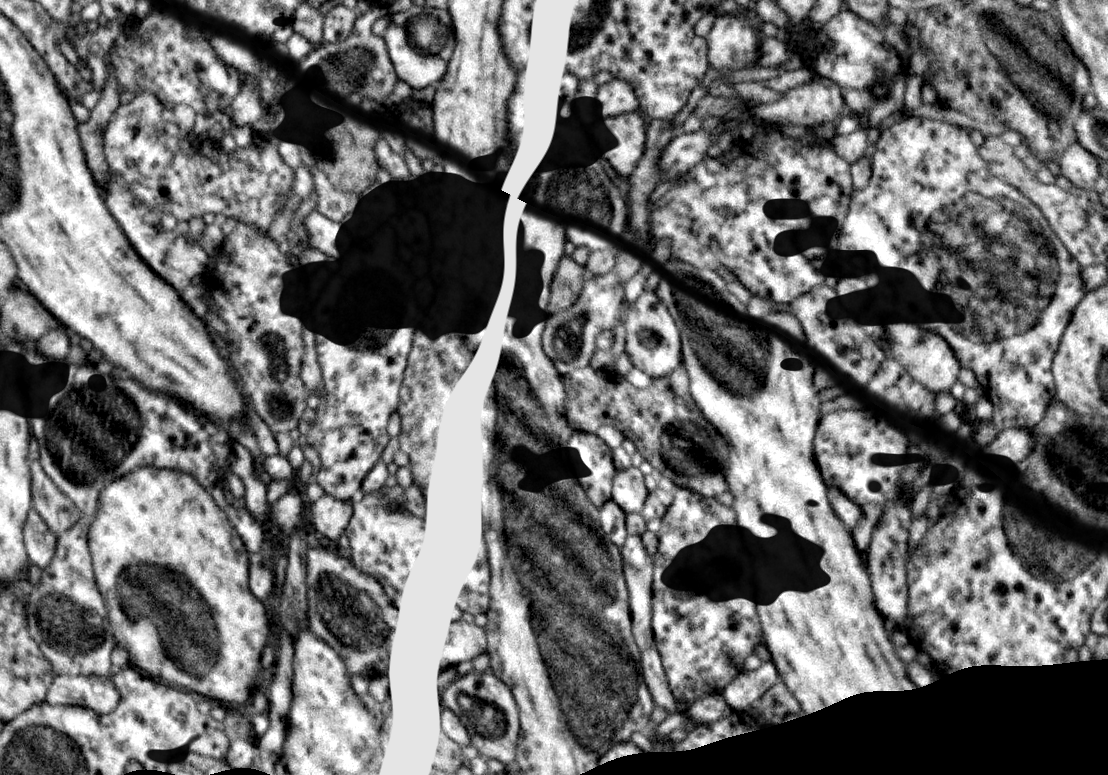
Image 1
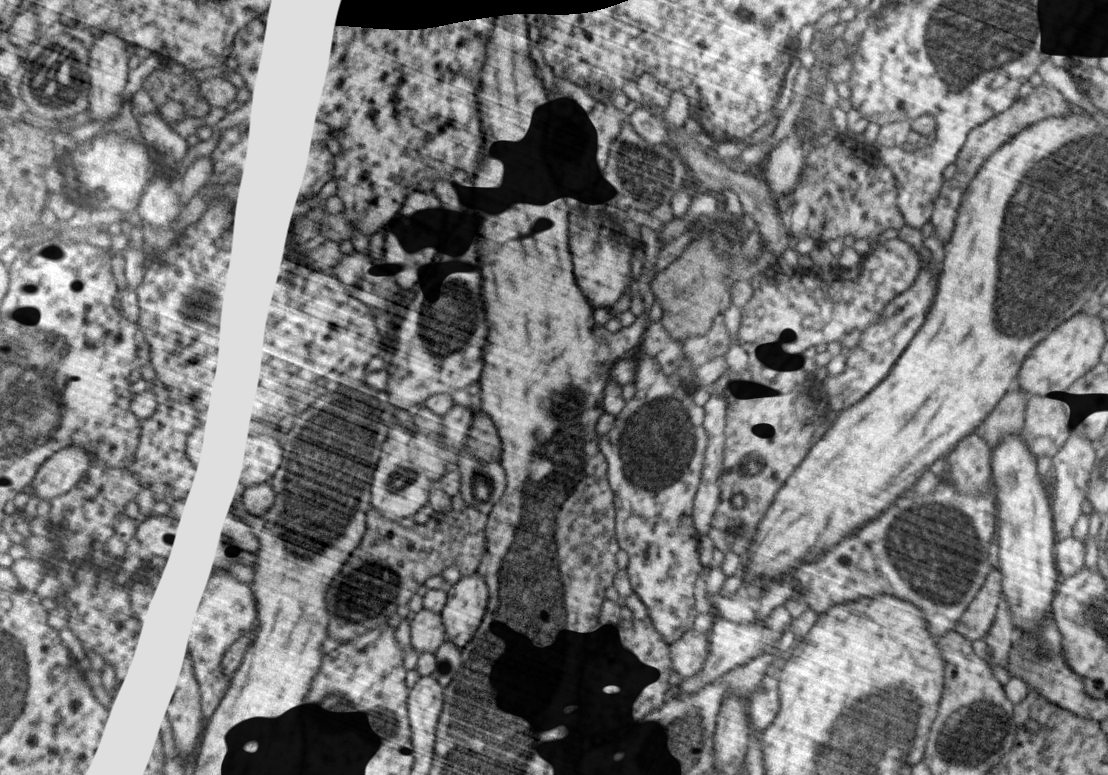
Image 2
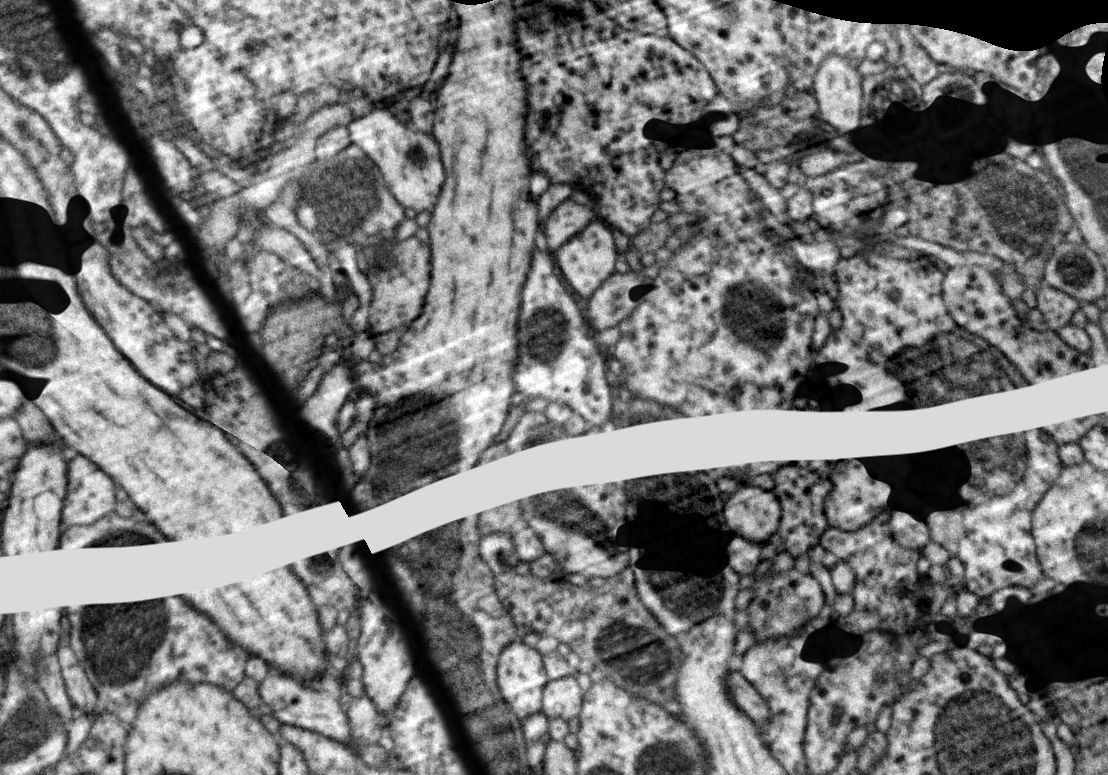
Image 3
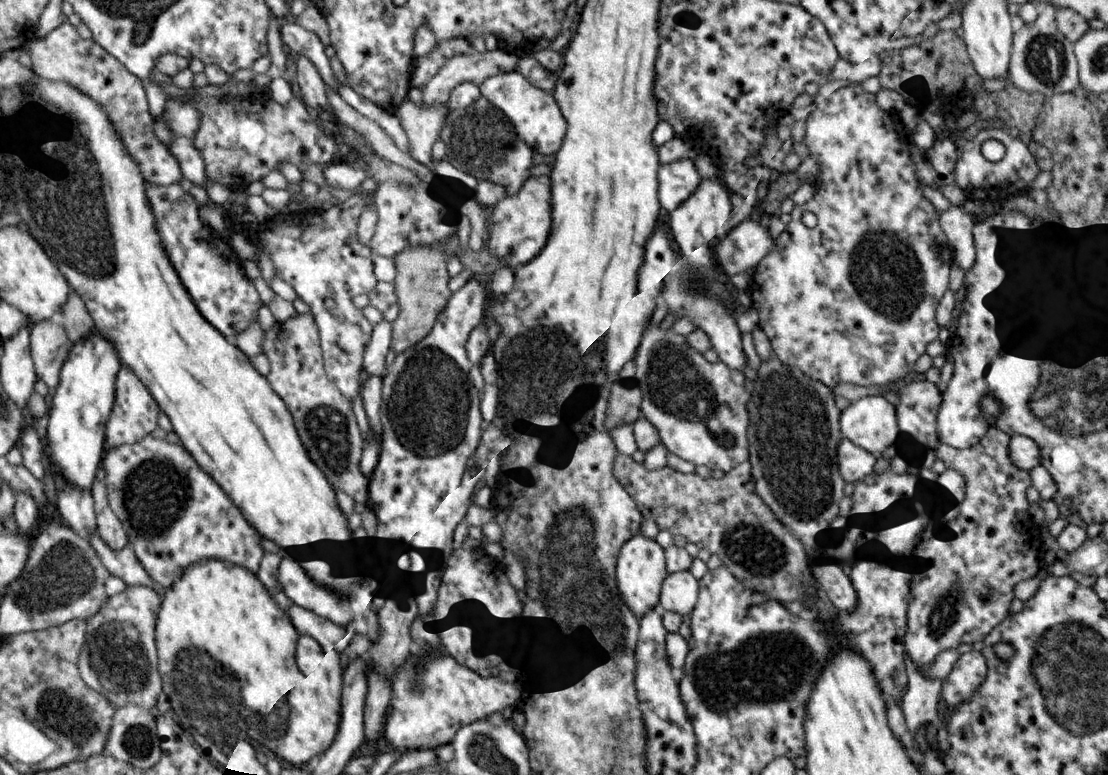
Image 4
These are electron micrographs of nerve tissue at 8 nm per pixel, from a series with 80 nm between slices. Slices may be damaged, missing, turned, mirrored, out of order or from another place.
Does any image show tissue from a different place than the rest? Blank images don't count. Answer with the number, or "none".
none

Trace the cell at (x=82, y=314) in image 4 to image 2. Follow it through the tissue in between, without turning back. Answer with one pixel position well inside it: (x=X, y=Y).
(x=1007, y=419)

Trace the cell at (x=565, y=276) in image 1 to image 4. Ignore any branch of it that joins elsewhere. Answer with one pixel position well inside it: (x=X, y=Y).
(x=624, y=404)

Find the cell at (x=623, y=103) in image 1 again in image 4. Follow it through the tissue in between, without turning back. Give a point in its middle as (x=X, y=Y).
(x=679, y=180)

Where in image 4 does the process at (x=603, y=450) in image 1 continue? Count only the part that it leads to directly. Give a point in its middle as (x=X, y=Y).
(x=641, y=568)

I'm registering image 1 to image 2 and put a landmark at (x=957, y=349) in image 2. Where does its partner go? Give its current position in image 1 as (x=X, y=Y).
(x=68, y=231)

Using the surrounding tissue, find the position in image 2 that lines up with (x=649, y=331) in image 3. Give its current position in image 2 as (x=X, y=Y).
(x=343, y=328)

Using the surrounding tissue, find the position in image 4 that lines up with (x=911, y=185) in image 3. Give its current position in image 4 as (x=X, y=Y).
(x=1049, y=148)

